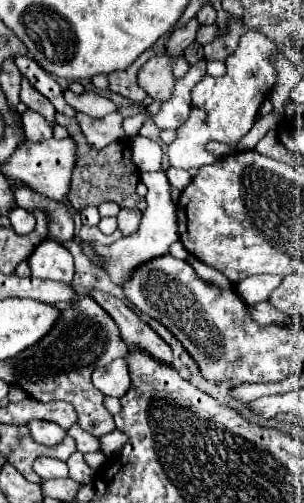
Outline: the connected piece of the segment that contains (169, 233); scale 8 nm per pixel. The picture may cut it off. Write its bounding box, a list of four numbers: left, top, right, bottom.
[94,171,178,285]

